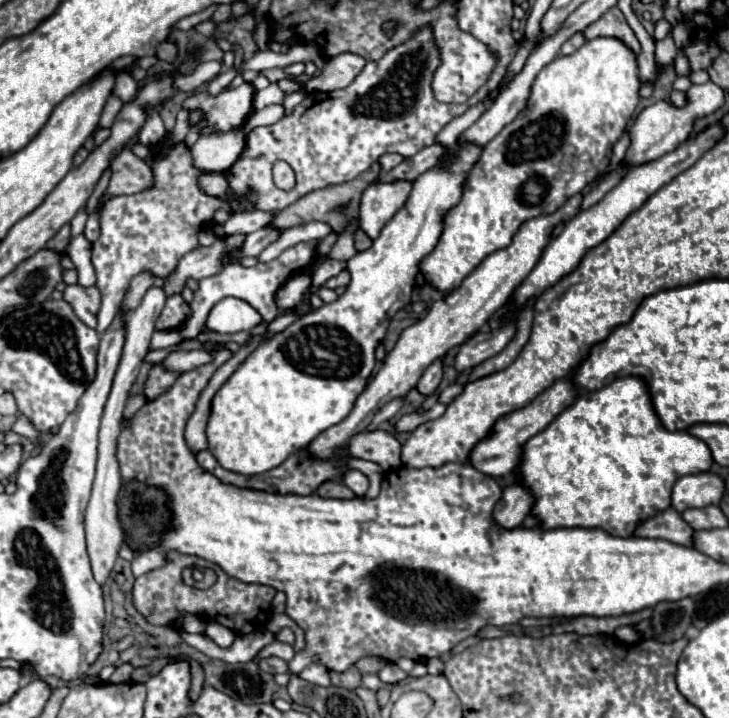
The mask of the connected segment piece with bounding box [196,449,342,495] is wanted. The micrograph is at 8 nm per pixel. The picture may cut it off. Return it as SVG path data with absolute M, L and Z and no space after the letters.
M200 451L196 455L198 463L210 471L212 475L216 475L220 481L224 483L234 483L236 487L250 487L250 489L262 489L262 491L272 491L272 493L300 493L300 495L310 495L316 491L316 487L320 483L324 483L326 479L332 479L334 475L342 473L342 469L338 469L338 457L336 459L330 459L330 461L314 461L310 459L310 455L304 451L298 451L294 455L290 455L282 465L266 471L266 473L260 473L260 475L240 475L240 473L232 473L232 471L226 471L220 467L220 463L214 459L214 455L210 451Z

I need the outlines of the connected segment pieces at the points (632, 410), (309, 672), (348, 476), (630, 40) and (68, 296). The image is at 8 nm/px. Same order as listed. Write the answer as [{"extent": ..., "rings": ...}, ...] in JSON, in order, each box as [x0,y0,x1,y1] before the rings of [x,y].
[{"extent":[518,377,712,537],"rings":[[[622,377],[612,381],[610,385],[598,389],[598,391],[590,391],[590,393],[582,393],[570,407],[566,407],[544,431],[540,431],[538,435],[534,435],[532,439],[528,439],[522,447],[522,459],[518,463],[518,475],[522,485],[532,493],[534,497],[534,505],[530,515],[538,519],[538,525],[544,529],[554,529],[554,527],[600,527],[608,533],[614,533],[616,537],[634,537],[634,531],[640,527],[640,523],[644,523],[646,519],[658,515],[660,511],[666,511],[670,507],[670,495],[672,495],[672,487],[674,483],[690,473],[702,473],[708,471],[712,465],[712,455],[708,451],[708,445],[700,439],[696,439],[694,435],[688,435],[686,431],[666,431],[660,425],[660,419],[656,417],[654,409],[652,409],[652,401],[650,395],[646,391],[646,385],[642,379],[638,377]]]},{"extent":[300,665,330,687],"rings":[[[312,665],[312,667],[306,667],[302,673],[300,673],[302,679],[314,683],[314,685],[322,685],[322,687],[328,687],[330,685],[330,673],[326,667],[320,667],[320,665]]]},{"extent":[342,469,368,497],"rings":[[[348,469],[348,471],[344,471],[344,475],[342,475],[342,483],[344,483],[346,487],[350,487],[358,497],[364,495],[364,493],[368,491],[368,477],[366,477],[364,473],[356,471],[356,469]]]},{"extent":[584,7,640,55],"rings":[[[618,7],[608,9],[596,23],[588,25],[584,29],[584,35],[586,35],[586,39],[614,37],[614,39],[620,39],[634,55],[640,53],[640,43],[638,43],[634,31],[628,27],[628,23],[626,23],[626,19]]]},{"extent":[64,285,100,327],"rings":[[[68,285],[64,289],[64,301],[72,305],[74,313],[88,325],[96,327],[96,315],[100,309],[100,291],[96,287]]]}]

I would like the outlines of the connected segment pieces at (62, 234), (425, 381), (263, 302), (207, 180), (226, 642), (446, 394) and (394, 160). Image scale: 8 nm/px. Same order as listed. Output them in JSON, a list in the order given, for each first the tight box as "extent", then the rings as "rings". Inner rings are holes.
[{"extent":[46,224,71,253],"rings":[[[70,224],[64,225],[58,233],[48,241],[46,249],[51,249],[58,253],[63,253],[68,245],[71,232]]]},{"extent":[416,357,444,395],"rings":[[[438,357],[438,359],[424,371],[424,375],[420,377],[420,381],[418,381],[418,385],[416,385],[416,389],[418,389],[420,393],[430,395],[430,393],[436,391],[436,387],[438,387],[440,381],[442,381],[442,365],[444,365],[444,357]]]},{"extent":[180,241,318,339],"rings":[[[306,241],[306,243],[298,243],[286,251],[280,253],[280,257],[276,257],[270,263],[258,263],[254,267],[242,267],[238,263],[232,263],[228,267],[224,267],[220,273],[200,279],[198,281],[198,291],[194,293],[196,299],[190,305],[190,315],[186,317],[186,321],[180,325],[180,335],[182,339],[194,339],[200,331],[204,331],[204,319],[208,315],[208,311],[224,297],[238,297],[244,299],[246,303],[250,303],[256,311],[260,311],[260,315],[264,315],[264,321],[272,321],[276,317],[276,307],[274,307],[274,295],[278,291],[280,285],[286,283],[288,277],[296,275],[302,271],[302,267],[310,267],[312,259],[314,259],[314,251],[318,247],[318,241]]]},{"extent":[204,173,228,195],"rings":[[[212,173],[212,175],[204,175],[204,191],[208,191],[208,195],[226,195],[228,191],[228,183],[224,179],[224,175],[220,173]]]},{"extent":[206,623,234,649],"rings":[[[206,623],[206,635],[222,649],[232,647],[234,643],[234,633],[228,631],[226,627],[216,627],[216,623]]]},{"extent":[438,383,464,405],"rings":[[[454,383],[454,385],[448,385],[440,395],[438,395],[438,401],[440,403],[444,403],[444,405],[448,405],[456,395],[460,395],[460,391],[462,391],[462,387],[464,385],[458,385],[458,383]]]},{"extent":[378,153,404,173],"rings":[[[386,153],[386,155],[382,155],[380,161],[378,161],[380,167],[382,167],[382,173],[388,173],[388,171],[394,169],[396,165],[400,165],[402,159],[404,159],[404,157],[400,157],[400,155],[396,155],[396,153]]]}]

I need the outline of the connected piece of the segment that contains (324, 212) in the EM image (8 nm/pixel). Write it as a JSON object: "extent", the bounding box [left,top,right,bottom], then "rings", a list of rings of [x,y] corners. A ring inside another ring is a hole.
{"extent":[270,171,376,231],"rings":[[[364,171],[364,177],[356,177],[348,183],[342,183],[342,185],[336,185],[336,187],[326,187],[326,189],[320,189],[320,191],[312,191],[308,195],[304,195],[302,199],[298,199],[296,203],[292,203],[290,207],[286,207],[284,211],[276,213],[276,217],[272,219],[270,227],[272,229],[290,229],[290,227],[296,227],[296,225],[304,225],[304,223],[310,223],[310,221],[324,221],[328,223],[334,231],[342,231],[344,225],[358,215],[358,203],[360,203],[360,197],[362,197],[362,191],[372,183],[376,181],[376,173],[374,171]]]}

